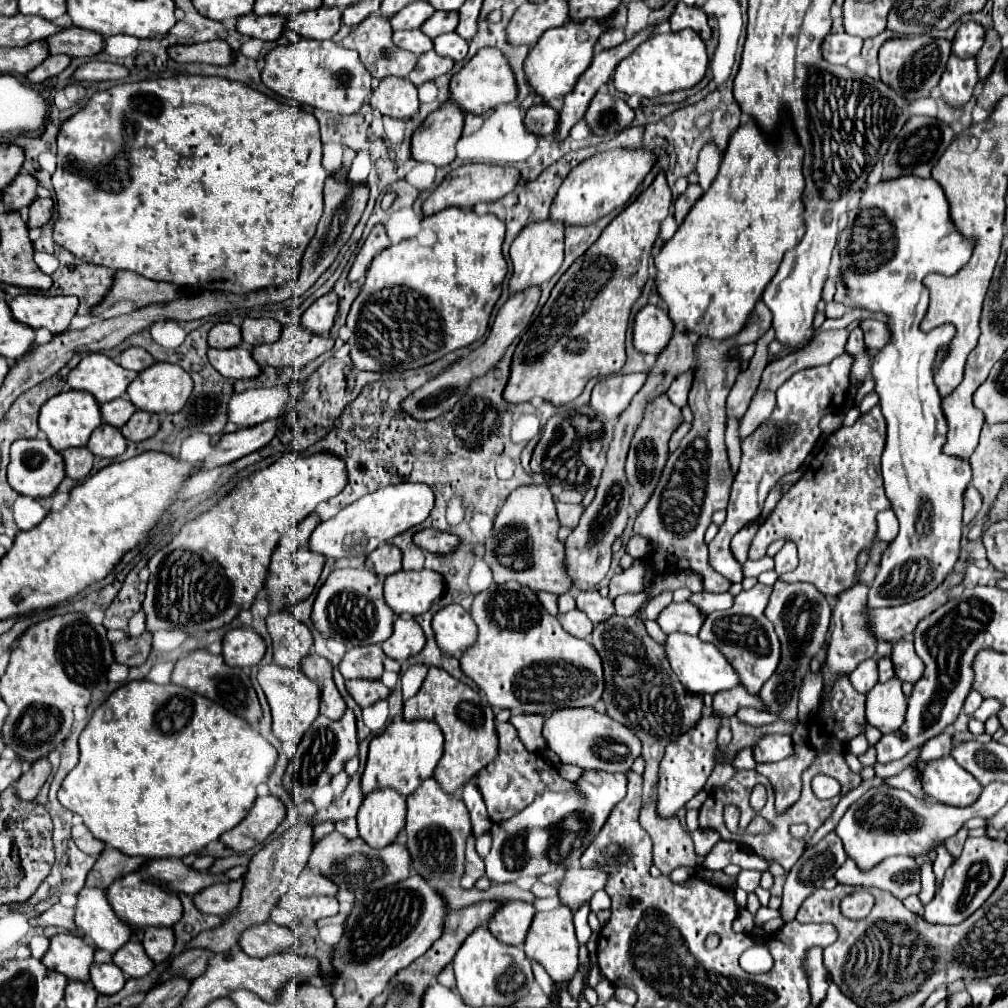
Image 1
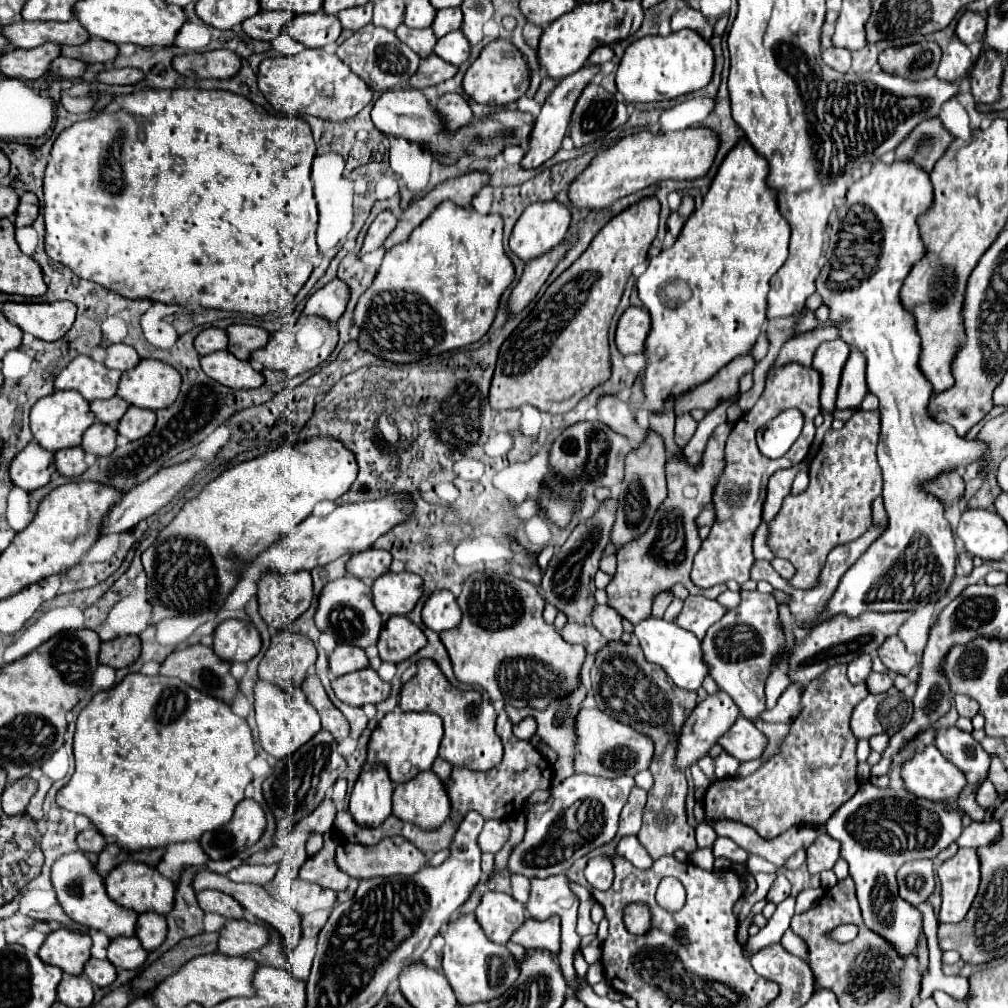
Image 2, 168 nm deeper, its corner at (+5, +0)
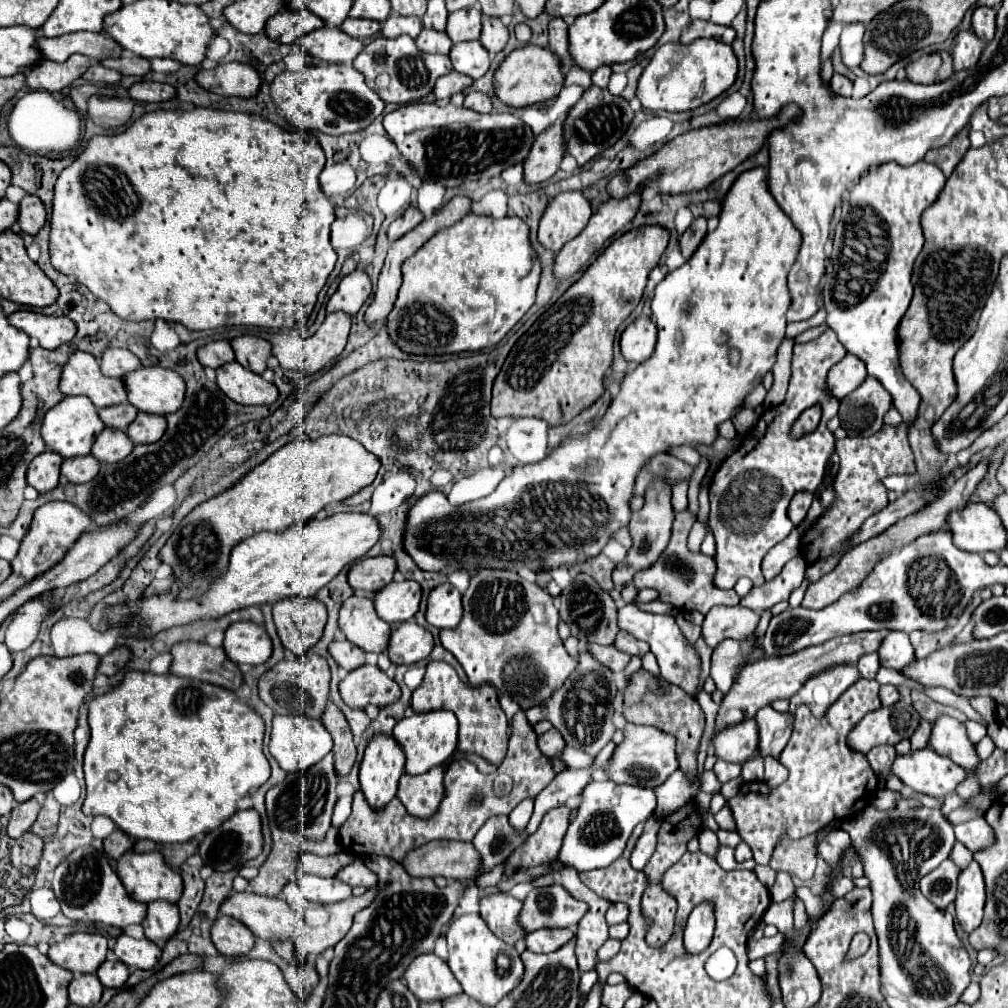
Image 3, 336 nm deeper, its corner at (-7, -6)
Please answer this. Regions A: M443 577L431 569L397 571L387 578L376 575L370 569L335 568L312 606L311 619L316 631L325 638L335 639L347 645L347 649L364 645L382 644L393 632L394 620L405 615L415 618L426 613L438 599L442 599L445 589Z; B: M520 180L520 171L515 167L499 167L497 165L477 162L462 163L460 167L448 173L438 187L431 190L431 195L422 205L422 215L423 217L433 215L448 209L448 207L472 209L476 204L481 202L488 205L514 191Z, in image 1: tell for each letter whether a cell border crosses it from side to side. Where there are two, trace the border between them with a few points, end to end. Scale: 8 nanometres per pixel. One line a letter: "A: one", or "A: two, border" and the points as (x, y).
A: two, border (384, 578), (384, 601), (397, 616)
B: one

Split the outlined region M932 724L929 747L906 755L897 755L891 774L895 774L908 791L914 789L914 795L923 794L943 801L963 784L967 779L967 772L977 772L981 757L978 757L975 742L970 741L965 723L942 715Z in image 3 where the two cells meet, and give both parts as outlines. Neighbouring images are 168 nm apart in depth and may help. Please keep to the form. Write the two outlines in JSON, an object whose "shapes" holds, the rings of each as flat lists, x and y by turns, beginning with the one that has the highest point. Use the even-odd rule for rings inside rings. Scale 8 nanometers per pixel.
{"shapes":[[[942,715,932,724,929,746,966,772,977,772,981,757,978,757,975,742,970,741,965,723]],[[931,746,906,755,897,755,891,774,895,774,908,791,914,789,914,795,923,794,941,801,955,793,967,779,963,767,939,755]]]}

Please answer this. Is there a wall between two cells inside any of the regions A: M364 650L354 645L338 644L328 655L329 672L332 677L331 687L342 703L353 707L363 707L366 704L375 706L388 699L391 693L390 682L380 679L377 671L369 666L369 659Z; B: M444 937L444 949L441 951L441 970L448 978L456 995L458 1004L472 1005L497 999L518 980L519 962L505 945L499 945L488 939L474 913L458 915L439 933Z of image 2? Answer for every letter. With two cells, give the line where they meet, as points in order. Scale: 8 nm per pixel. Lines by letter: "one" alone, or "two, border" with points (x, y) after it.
A: two, border (369, 666), (350, 672), (332, 678)
B: one

